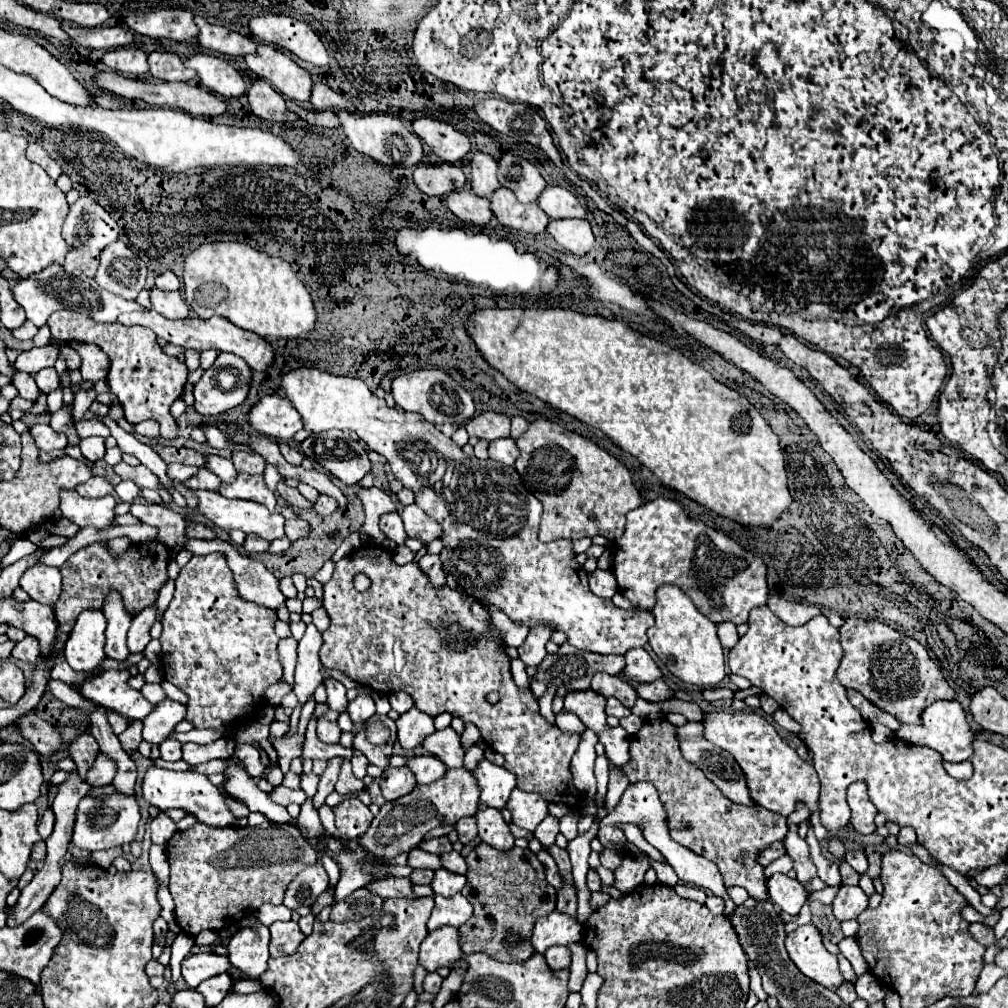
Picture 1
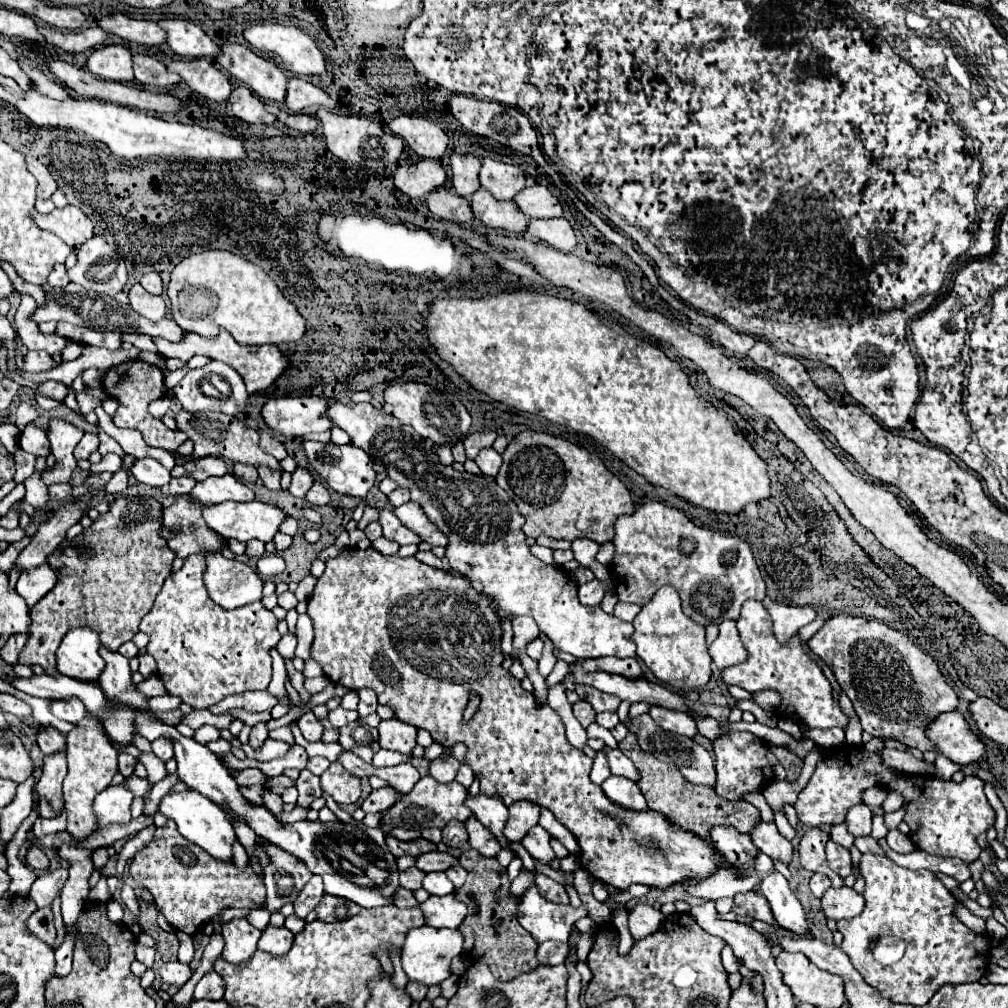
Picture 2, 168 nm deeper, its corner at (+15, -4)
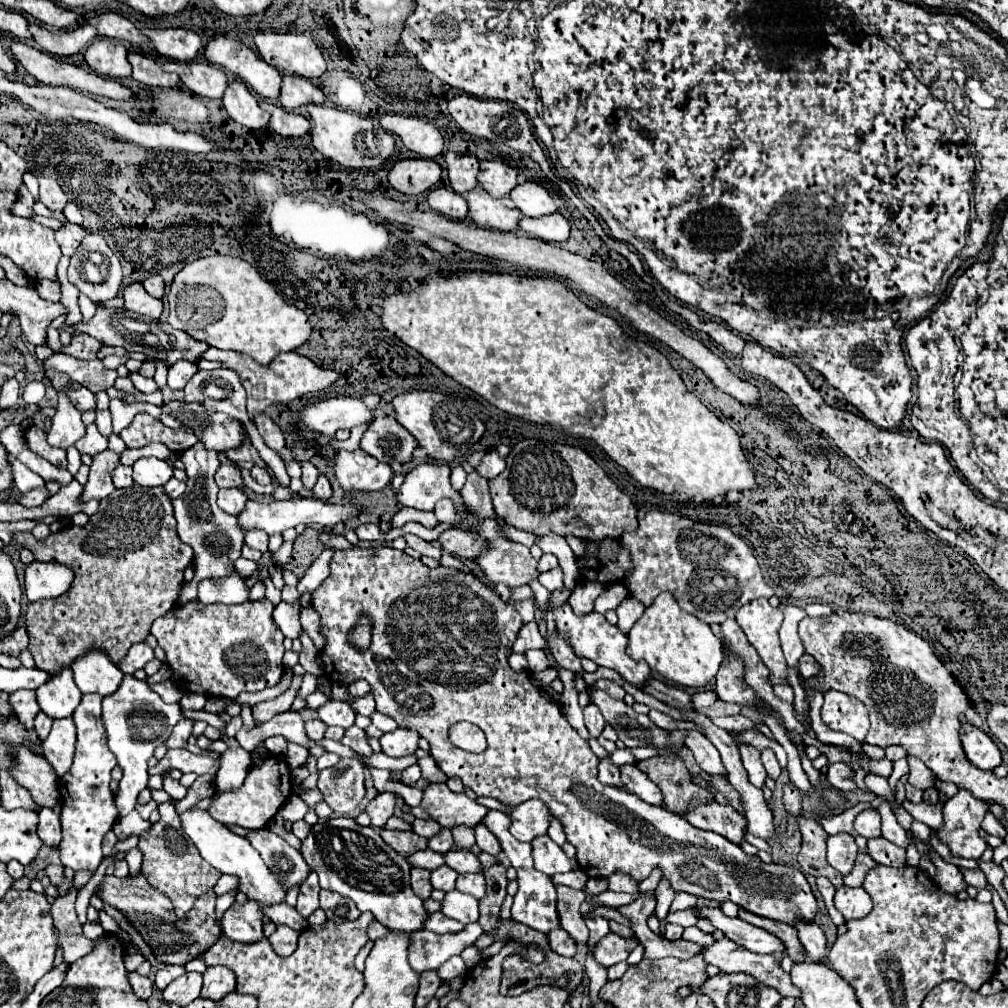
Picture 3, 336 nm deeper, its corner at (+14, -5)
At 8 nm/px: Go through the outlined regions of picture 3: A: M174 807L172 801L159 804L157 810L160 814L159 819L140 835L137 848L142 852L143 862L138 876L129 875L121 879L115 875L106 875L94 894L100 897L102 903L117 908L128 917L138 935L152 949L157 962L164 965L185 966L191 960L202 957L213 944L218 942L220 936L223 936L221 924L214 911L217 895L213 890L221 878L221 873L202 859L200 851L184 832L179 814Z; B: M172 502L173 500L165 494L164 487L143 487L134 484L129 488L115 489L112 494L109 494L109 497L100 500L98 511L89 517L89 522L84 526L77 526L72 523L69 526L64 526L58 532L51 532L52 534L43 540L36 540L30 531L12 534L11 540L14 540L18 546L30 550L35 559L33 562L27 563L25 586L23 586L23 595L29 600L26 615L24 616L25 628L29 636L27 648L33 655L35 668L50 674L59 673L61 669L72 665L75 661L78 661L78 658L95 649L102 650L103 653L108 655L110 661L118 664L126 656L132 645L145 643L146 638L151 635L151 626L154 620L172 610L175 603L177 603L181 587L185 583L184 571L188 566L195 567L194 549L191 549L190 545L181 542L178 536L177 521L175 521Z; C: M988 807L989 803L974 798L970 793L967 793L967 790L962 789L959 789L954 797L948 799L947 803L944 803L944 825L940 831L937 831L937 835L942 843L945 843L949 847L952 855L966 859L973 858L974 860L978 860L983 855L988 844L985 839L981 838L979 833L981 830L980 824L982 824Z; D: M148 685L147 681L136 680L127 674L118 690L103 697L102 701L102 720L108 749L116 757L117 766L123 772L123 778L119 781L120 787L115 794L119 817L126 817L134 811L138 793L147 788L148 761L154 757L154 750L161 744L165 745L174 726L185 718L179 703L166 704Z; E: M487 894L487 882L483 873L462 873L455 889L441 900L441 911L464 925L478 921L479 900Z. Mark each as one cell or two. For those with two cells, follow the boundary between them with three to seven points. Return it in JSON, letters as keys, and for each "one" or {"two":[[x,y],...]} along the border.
{"A":{"two":[[141,870],[145,879],[165,894],[179,917],[183,917],[203,893],[212,889]]},"B":{"two":[[35,560],[63,563],[72,570],[74,577],[71,586],[57,597],[29,602]]},"C":"one","D":"one","E":{"two":[[454,889],[463,893],[470,893],[478,901]]}}

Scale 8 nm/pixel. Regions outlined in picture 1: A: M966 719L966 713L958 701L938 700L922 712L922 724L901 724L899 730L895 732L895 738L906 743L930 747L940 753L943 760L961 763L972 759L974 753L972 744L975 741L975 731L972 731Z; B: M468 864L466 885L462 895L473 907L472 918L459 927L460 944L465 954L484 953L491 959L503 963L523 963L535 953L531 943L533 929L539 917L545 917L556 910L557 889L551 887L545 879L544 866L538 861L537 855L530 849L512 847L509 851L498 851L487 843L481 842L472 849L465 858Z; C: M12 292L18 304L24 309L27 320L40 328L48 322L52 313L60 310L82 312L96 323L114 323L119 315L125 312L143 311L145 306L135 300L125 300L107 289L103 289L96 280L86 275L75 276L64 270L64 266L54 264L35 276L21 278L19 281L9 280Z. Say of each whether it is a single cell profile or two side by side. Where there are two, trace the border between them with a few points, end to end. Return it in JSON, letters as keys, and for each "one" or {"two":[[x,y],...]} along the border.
{"A":"one","B":"one","C":"one"}

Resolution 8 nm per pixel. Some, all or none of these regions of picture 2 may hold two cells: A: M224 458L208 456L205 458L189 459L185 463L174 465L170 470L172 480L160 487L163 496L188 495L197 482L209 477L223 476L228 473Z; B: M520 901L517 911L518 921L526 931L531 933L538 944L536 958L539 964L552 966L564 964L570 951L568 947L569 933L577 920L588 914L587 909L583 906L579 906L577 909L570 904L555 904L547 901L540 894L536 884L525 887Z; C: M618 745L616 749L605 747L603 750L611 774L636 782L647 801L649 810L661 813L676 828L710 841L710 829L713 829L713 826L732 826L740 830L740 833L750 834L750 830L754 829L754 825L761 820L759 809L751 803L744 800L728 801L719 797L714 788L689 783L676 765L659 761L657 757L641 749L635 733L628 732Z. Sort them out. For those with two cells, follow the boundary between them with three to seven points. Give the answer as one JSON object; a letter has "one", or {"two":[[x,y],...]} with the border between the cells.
{"A":{"two":[[172,478],[192,475],[198,481]]},"B":{"two":[[567,942],[544,940],[538,944]]},"C":{"two":[[617,748],[634,764],[638,773],[638,779],[635,781]]}}

